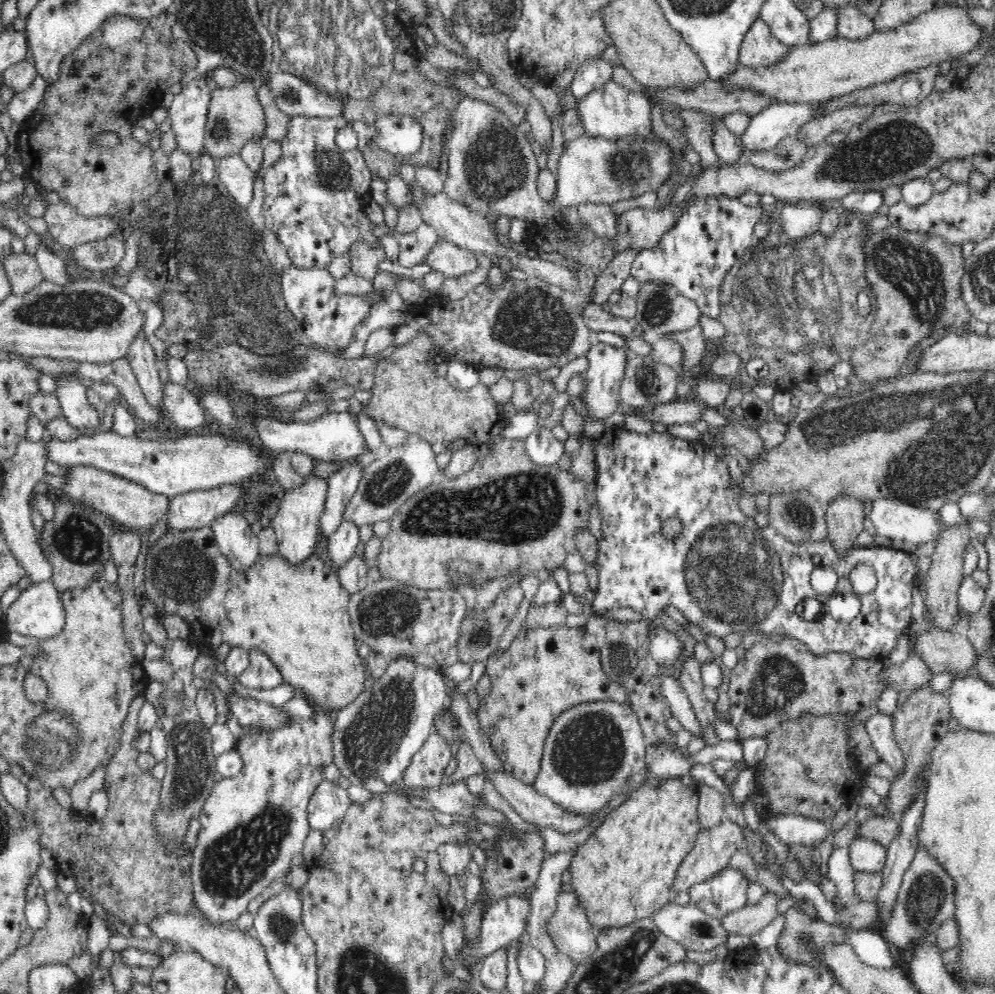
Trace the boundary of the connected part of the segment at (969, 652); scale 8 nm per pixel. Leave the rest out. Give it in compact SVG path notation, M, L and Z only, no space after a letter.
M930 628L915 638L911 650L925 663L932 674L968 672L978 662L978 647L967 636L952 630Z

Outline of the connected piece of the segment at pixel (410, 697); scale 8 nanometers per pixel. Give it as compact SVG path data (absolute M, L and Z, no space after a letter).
M398 655L389 660L388 670L376 682L370 683L370 690L362 691L354 702L340 709L329 734L332 762L340 769L341 775L353 784L360 785L371 793L396 793L402 786L403 776L412 756L426 742L433 731L434 716L447 701L444 677L435 669L419 664L410 655Z

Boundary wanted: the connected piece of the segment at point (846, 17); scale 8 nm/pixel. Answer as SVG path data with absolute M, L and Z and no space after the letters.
M837 5L838 36L852 41L867 39L874 31L873 19L852 5Z

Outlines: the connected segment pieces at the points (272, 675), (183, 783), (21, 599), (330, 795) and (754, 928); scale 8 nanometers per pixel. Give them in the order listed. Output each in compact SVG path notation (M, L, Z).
M256 648L248 651L248 654L248 669L237 679L242 686L252 690L270 690L285 683L277 666L268 658L266 652L260 652Z
M192 638L174 639L171 640L168 648L167 659L170 660L174 670L174 678L172 682L162 683L150 680L143 696L145 700L151 703L156 709L159 716L159 725L163 729L167 738L167 757L164 778L161 780L162 801L164 810L158 814L156 818L156 827L158 827L158 836L162 841L166 841L172 849L175 849L179 844L179 840L186 836L190 820L198 819L200 816L201 804L212 792L212 786L216 784L214 774L216 774L216 757L212 753L212 737L208 728L203 725L199 715L199 710L196 707L196 686L194 685L194 674L192 674L194 660L199 654L198 645Z
M52 580L33 583L24 589L6 610L6 630L19 632L22 636L30 637L35 642L39 639L51 639L58 635L65 627L64 606L60 597L61 593Z
M326 779L314 790L308 802L309 828L324 832L343 820L351 800L348 791Z
M767 892L758 904L747 906L733 911L721 918L722 927L728 935L742 935L750 937L759 933L768 926L774 918L777 918L778 898L774 893Z

